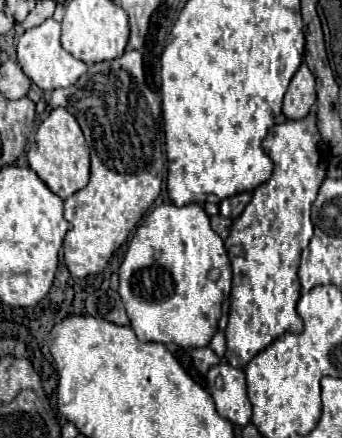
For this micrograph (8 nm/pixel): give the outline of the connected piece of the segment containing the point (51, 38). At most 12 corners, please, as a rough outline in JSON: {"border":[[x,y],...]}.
{"border":[[60,23],[24,31],[18,65],[42,91],[88,71],[60,45]]}

